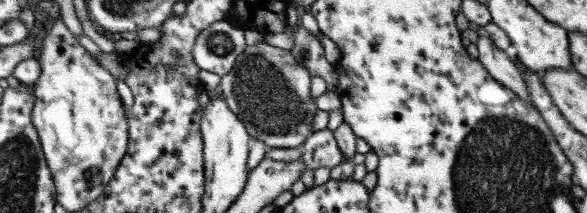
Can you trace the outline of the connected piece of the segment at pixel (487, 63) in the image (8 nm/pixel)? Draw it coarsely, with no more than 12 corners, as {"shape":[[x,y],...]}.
{"shape":[[484,26],[478,30],[479,60],[500,83],[532,103],[513,60],[498,49]]}

